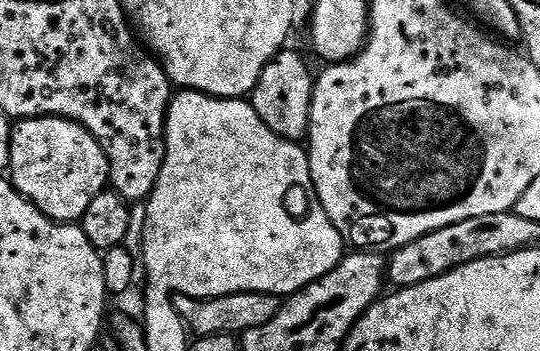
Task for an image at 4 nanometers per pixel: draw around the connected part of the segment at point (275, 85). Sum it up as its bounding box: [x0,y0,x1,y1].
[249,50,315,142]

